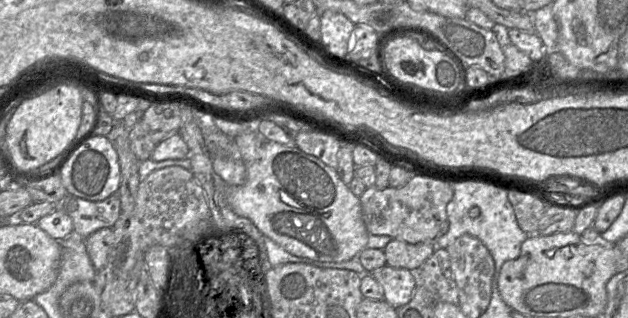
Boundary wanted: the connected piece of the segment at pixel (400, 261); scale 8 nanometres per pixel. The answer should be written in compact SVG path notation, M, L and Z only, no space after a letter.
M393 238L384 248L386 265L415 270L432 256L436 248L434 242L410 244Z

